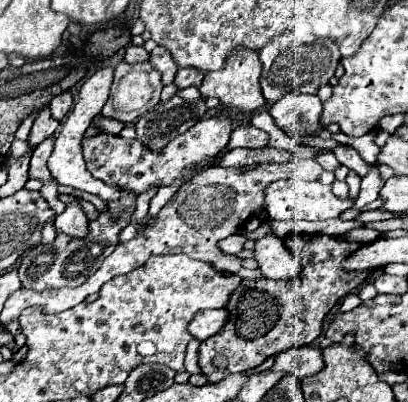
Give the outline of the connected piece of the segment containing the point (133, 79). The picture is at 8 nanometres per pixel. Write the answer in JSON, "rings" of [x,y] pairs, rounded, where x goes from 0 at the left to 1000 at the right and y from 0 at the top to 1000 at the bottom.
{"rings":[[[365,149],[338,159],[299,154],[279,179],[279,214],[250,284],[319,308],[390,259],[397,221],[395,184]]]}

